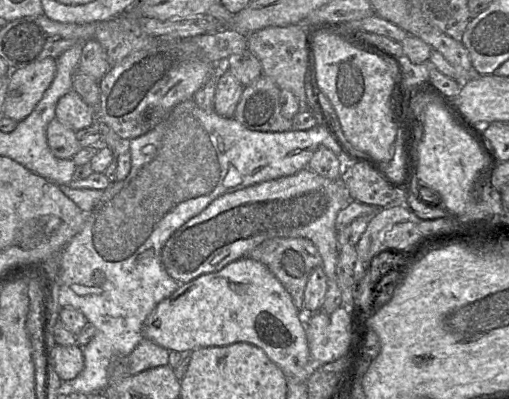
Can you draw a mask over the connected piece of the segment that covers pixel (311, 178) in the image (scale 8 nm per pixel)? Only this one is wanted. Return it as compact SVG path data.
M304 168L290 176L223 194L168 239L161 253L163 267L174 280L187 283L201 275L222 270L231 262L246 257L254 248L267 240L279 237L302 237L310 239L317 246L327 278L336 280L339 245L335 222L339 211L345 208L350 200L349 191L341 177L331 180L309 168Z

